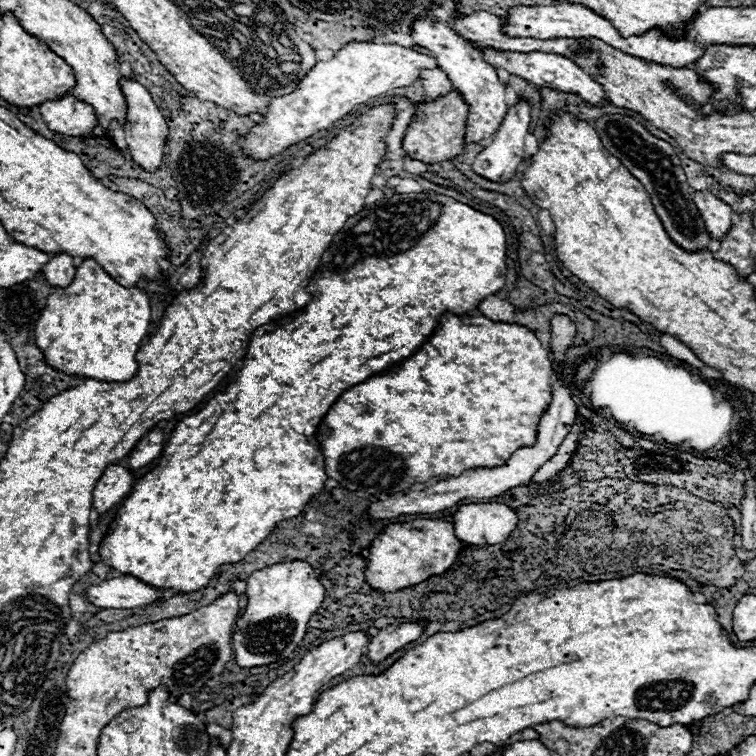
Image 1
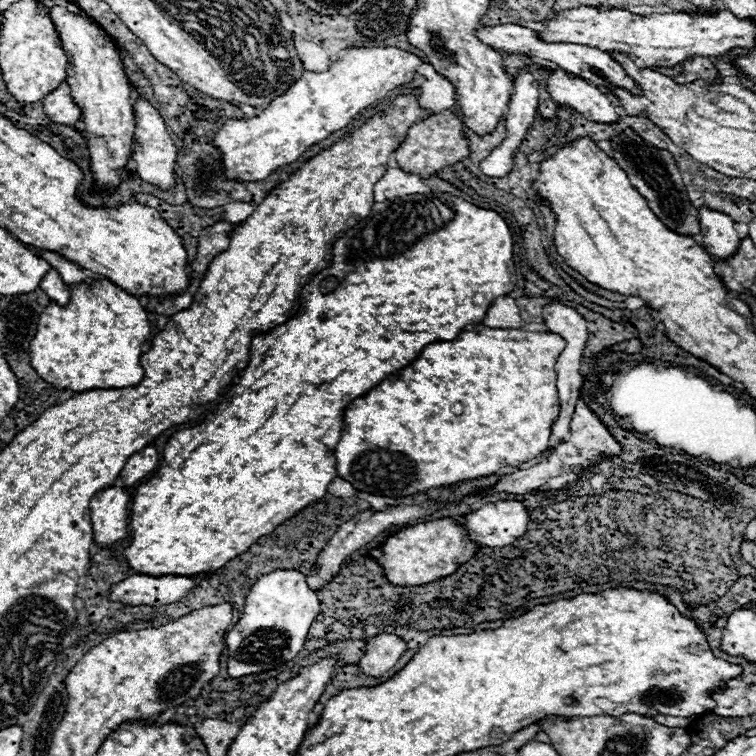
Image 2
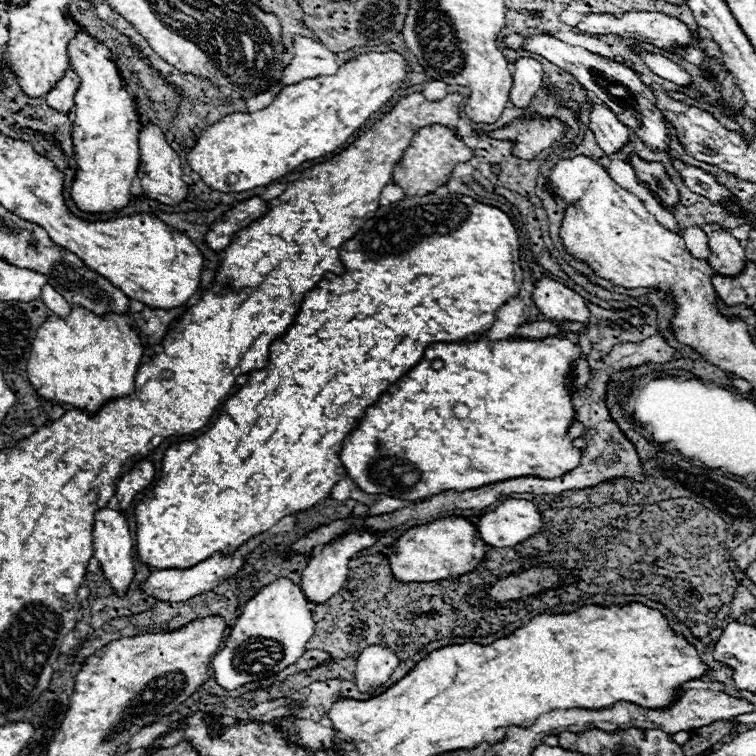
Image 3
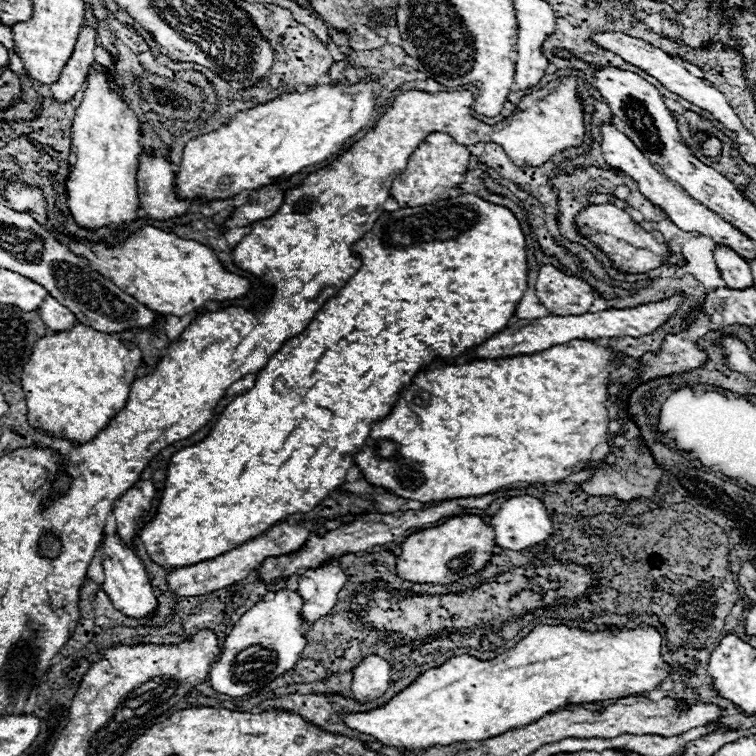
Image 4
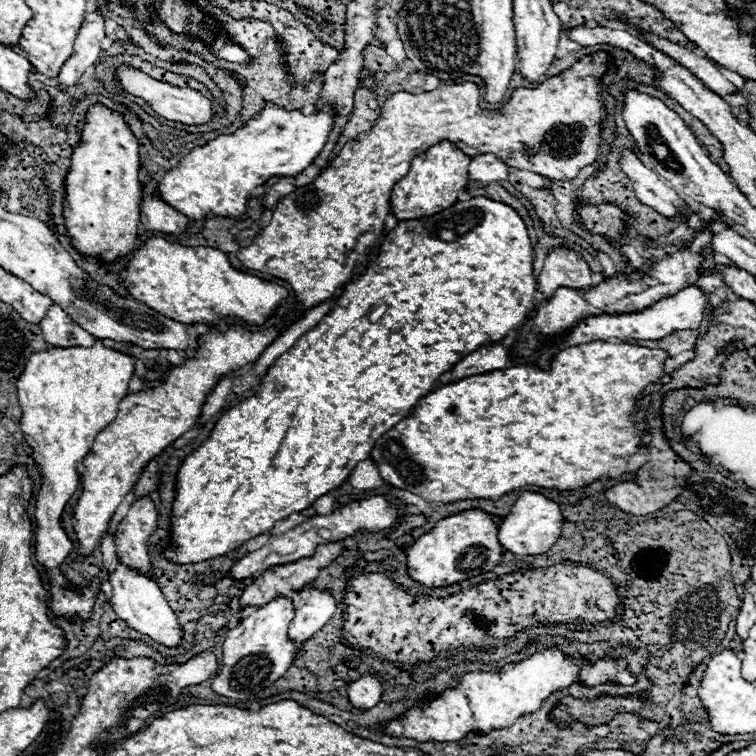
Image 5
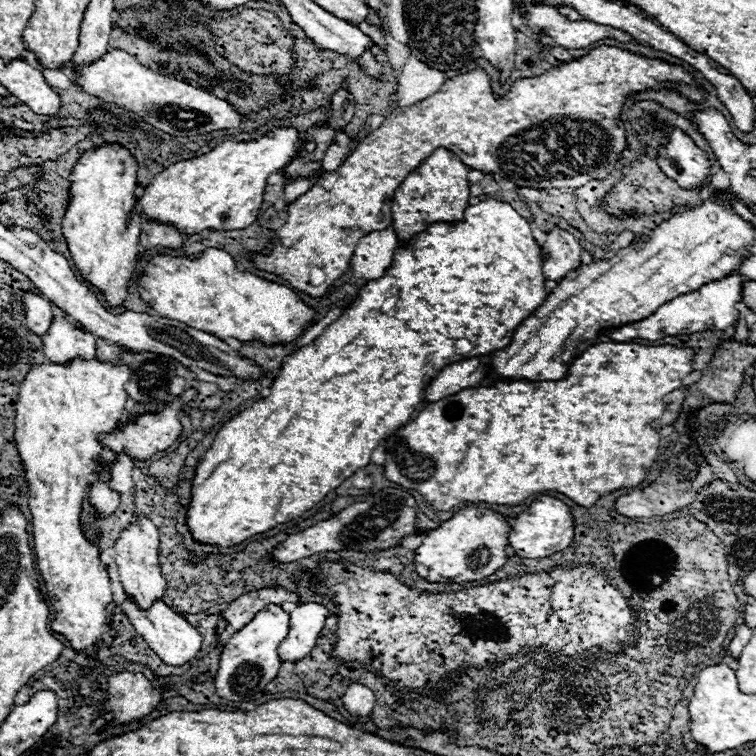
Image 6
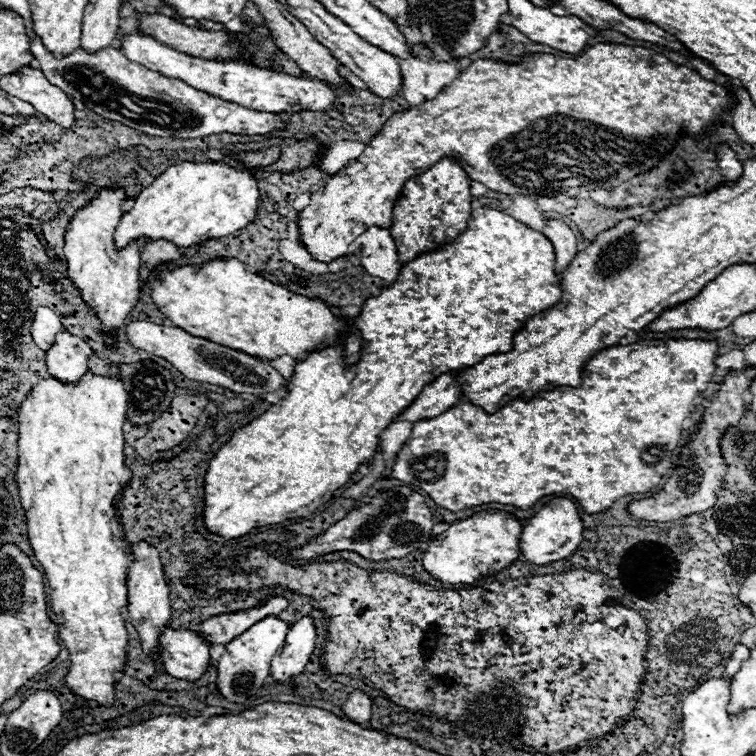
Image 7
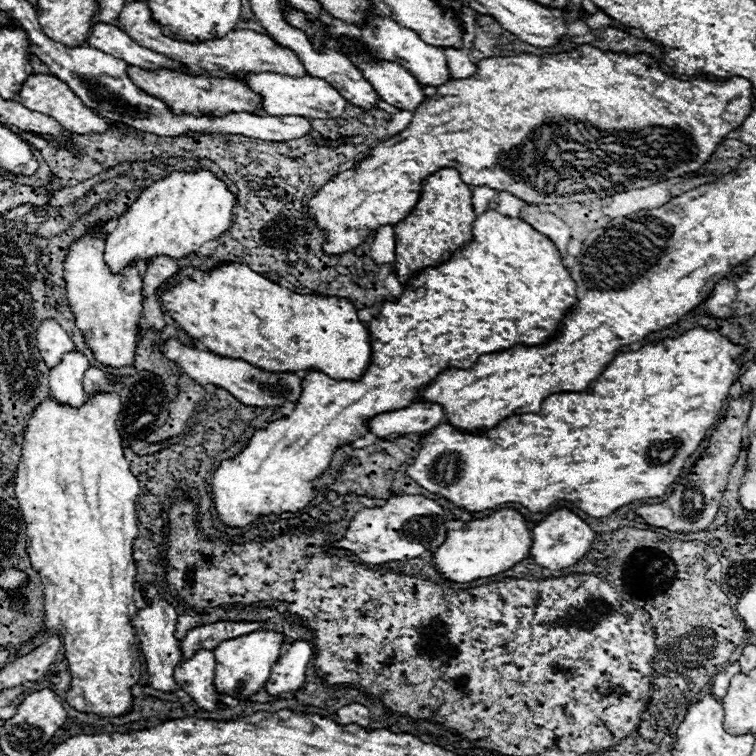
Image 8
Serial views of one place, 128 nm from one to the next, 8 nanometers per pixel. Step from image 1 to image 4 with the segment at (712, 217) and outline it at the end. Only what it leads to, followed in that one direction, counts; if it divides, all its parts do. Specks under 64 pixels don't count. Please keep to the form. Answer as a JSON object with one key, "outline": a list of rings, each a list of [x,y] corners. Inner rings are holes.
{"outline":[[[716,246],[714,260],[716,260],[720,276],[728,288],[740,290],[740,288],[750,288],[754,284],[748,262],[742,256],[738,256],[736,252],[732,252],[730,248]]]}

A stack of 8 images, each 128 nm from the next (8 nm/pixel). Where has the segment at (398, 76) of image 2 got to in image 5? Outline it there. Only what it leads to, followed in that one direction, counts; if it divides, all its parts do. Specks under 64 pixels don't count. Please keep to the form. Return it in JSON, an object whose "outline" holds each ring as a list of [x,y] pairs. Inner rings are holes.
{"outline":[[[266,104],[264,112],[254,116],[244,128],[230,136],[218,136],[210,140],[210,144],[194,148],[188,156],[182,158],[178,168],[172,168],[164,174],[162,184],[158,186],[158,196],[180,214],[190,216],[190,220],[206,220],[208,214],[222,218],[244,218],[248,212],[248,194],[262,186],[272,176],[294,176],[302,172],[312,160],[322,152],[328,134],[332,130],[334,112],[324,108],[316,114],[304,116],[302,112],[286,112],[274,104]]]}

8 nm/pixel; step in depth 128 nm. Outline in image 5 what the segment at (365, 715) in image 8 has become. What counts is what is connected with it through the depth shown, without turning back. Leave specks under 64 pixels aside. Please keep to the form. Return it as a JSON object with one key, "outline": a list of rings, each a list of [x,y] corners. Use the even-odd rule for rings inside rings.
{"outline":[[[362,676],[354,680],[348,688],[348,702],[358,710],[370,710],[380,702],[382,696],[382,684],[376,676]]]}

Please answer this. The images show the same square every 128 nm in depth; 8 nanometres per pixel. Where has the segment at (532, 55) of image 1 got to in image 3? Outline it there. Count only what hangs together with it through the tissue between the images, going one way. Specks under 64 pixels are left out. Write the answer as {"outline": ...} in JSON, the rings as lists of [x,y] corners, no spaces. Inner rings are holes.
{"outline":[[[594,104],[590,110],[590,130],[604,154],[618,154],[630,142],[630,130],[614,116],[612,110]]]}

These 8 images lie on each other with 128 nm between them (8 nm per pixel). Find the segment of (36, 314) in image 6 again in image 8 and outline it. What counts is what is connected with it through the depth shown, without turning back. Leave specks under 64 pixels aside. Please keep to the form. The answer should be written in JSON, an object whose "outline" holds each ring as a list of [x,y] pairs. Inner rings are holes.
{"outline":[[[46,320],[38,330],[38,350],[46,366],[52,370],[56,364],[60,364],[62,356],[76,350],[76,346],[62,326],[58,326],[54,320]]]}

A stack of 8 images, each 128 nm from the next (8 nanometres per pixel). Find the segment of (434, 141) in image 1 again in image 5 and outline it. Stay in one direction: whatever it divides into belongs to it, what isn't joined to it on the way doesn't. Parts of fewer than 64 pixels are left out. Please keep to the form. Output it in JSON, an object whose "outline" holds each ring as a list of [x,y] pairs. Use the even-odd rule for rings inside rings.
{"outline":[[[448,140],[428,148],[412,160],[408,174],[392,188],[392,214],[398,220],[414,220],[450,208],[458,202],[458,192],[468,188],[468,164],[468,156]]]}

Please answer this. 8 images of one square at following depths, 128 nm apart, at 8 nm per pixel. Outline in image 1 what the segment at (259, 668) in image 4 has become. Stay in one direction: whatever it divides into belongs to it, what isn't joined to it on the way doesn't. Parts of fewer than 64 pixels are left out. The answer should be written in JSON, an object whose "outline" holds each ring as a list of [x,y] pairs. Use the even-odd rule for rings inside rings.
{"outline":[[[292,560],[252,572],[246,586],[246,598],[248,606],[242,618],[236,620],[236,630],[232,632],[232,648],[240,668],[254,668],[282,662],[296,650],[308,630],[312,614],[322,606],[324,586],[308,562]]]}

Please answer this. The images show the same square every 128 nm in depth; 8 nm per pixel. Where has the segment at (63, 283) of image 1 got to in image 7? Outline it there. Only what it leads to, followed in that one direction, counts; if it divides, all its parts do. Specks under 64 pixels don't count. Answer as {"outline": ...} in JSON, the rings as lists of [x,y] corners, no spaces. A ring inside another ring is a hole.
{"outline":[[[66,330],[56,336],[56,344],[46,354],[48,374],[56,376],[62,384],[74,384],[88,372],[88,358],[92,356],[90,346],[78,338],[68,334]]]}

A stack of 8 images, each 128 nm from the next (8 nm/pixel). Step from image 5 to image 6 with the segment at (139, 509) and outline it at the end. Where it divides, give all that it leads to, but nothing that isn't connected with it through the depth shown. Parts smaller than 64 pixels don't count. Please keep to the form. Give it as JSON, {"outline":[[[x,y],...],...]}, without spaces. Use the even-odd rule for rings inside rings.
{"outline":[[[140,518],[122,530],[120,538],[114,544],[114,550],[116,550],[116,566],[120,572],[120,582],[124,592],[132,596],[132,600],[136,600],[140,608],[150,608],[152,602],[162,600],[166,592],[166,580],[160,572],[160,560],[158,560],[160,558],[158,528],[148,518]]]}

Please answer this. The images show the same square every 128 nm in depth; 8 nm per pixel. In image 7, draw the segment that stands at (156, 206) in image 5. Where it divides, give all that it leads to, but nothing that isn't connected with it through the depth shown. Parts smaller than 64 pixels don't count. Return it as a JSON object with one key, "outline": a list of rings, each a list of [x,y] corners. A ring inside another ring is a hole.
{"outline":[[[104,188],[88,206],[76,212],[64,236],[66,276],[80,290],[80,296],[88,308],[94,310],[104,334],[112,334],[114,330],[122,328],[124,320],[140,298],[140,246],[138,242],[128,244],[124,250],[116,250],[114,246],[114,230],[120,222],[120,206],[124,200],[126,196],[122,188]],[[166,240],[146,242],[142,248],[142,274],[152,274],[160,264],[176,262],[178,258],[180,252],[172,242]]]}

